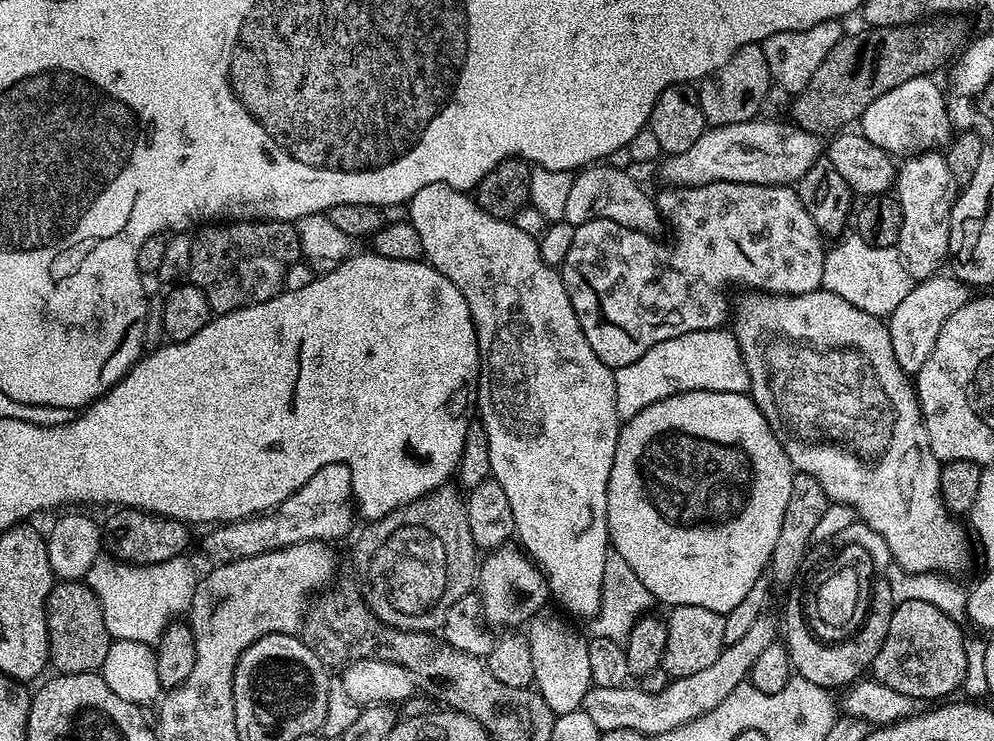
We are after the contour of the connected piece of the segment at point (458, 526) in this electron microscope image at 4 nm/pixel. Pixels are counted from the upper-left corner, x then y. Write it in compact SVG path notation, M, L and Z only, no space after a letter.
M452 487L436 488L381 520L371 521L356 540L352 560L360 575L364 602L391 628L435 633L450 614L450 606L473 591L478 549L470 534L465 497Z

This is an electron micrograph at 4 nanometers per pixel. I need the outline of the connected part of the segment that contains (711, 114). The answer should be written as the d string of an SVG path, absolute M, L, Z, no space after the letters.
M747 44L726 62L713 76L704 77L698 91L702 102L702 114L712 126L726 126L734 122L755 120L761 115L760 107L774 81L770 66L766 66L766 54L759 44Z

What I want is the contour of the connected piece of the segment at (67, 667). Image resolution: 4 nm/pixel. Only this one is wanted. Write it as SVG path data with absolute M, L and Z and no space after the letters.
M61 580L53 583L46 602L46 626L48 627L48 659L57 673L78 674L96 672L106 659L113 638L106 630L106 618L102 618L102 606L79 580Z

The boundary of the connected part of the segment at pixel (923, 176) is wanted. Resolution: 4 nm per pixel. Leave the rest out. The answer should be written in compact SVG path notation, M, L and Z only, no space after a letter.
M929 150L919 154L912 154L899 165L898 175L894 185L894 195L902 206L902 233L899 235L897 248L906 266L907 272L914 280L922 281L935 275L948 257L949 222L952 208L956 205L958 185L954 174L950 174L950 166L943 154L936 150Z

